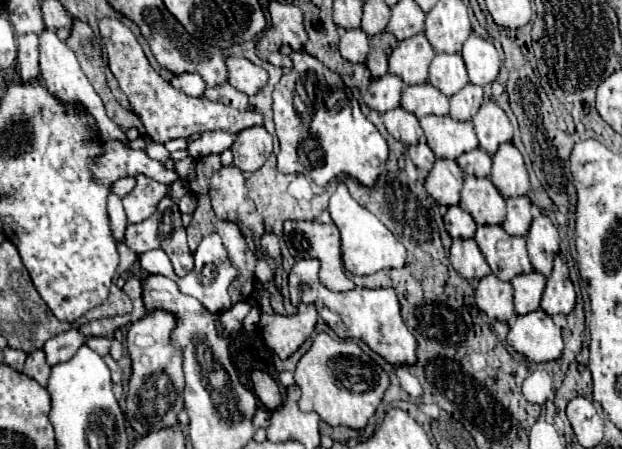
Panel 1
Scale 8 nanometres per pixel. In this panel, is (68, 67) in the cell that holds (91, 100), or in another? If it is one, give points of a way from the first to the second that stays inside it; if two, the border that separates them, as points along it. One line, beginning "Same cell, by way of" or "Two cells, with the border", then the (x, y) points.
Same cell, by way of (76, 83)

